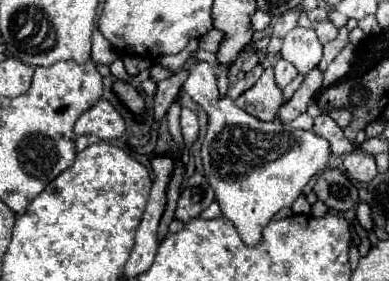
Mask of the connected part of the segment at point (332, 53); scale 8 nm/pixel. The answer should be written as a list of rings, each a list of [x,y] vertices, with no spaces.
[[[341,28],[339,30],[339,36],[333,40],[333,42],[329,42],[327,46],[323,46],[323,60],[319,62],[319,70],[321,72],[325,72],[327,70],[327,66],[331,64],[331,60],[339,54],[339,50],[345,46],[349,42],[349,32],[347,32],[347,28]]]

